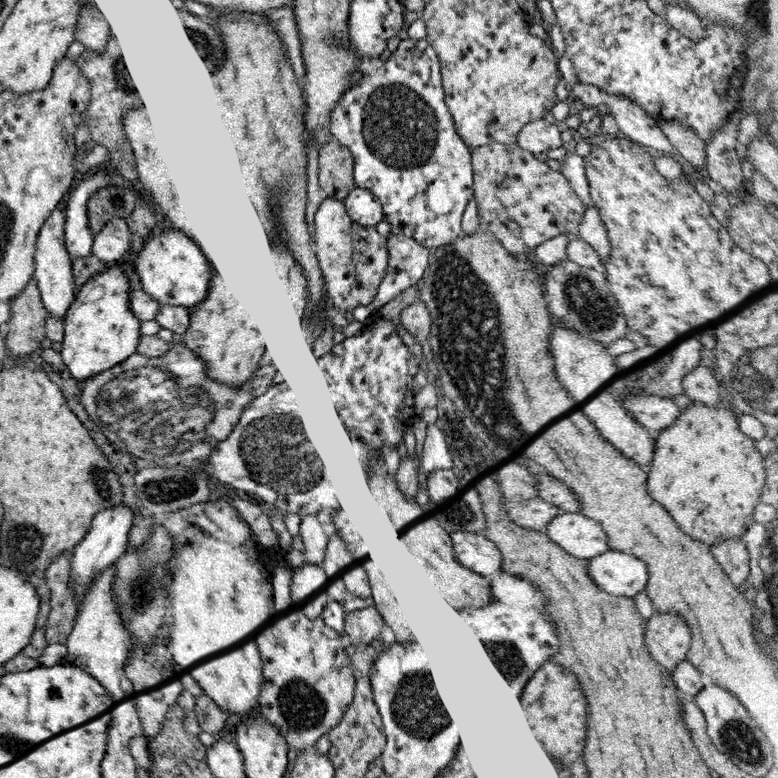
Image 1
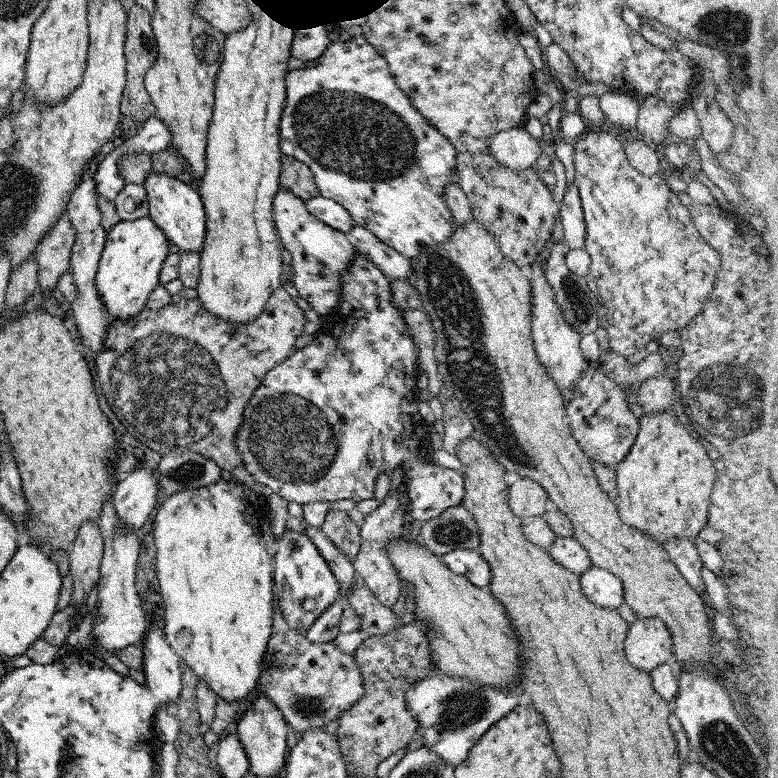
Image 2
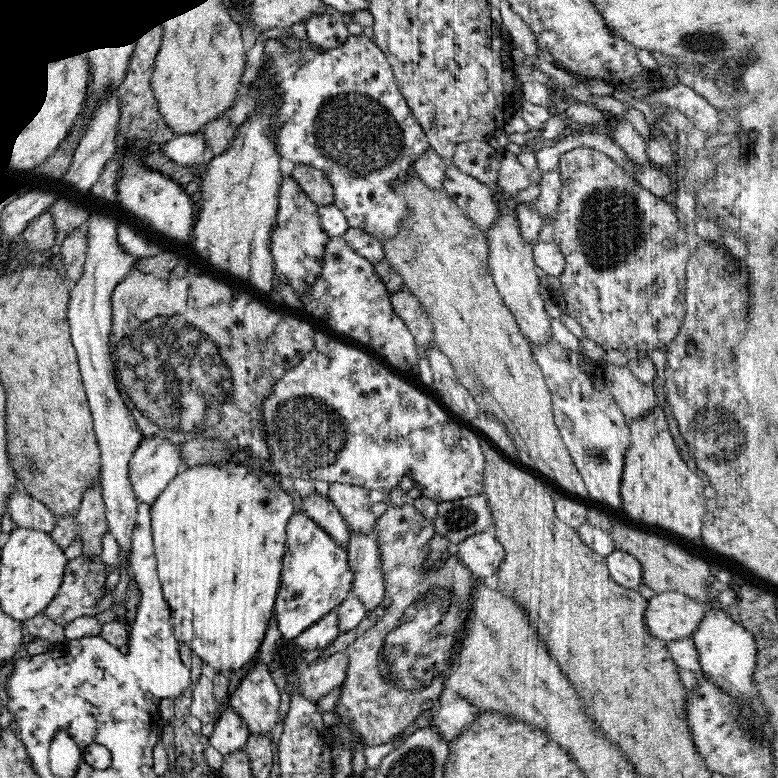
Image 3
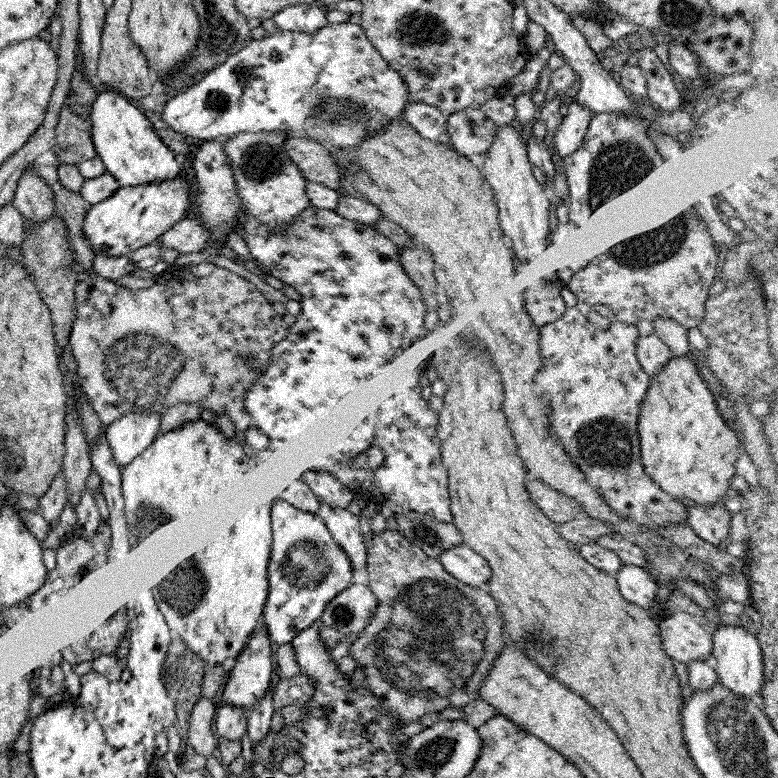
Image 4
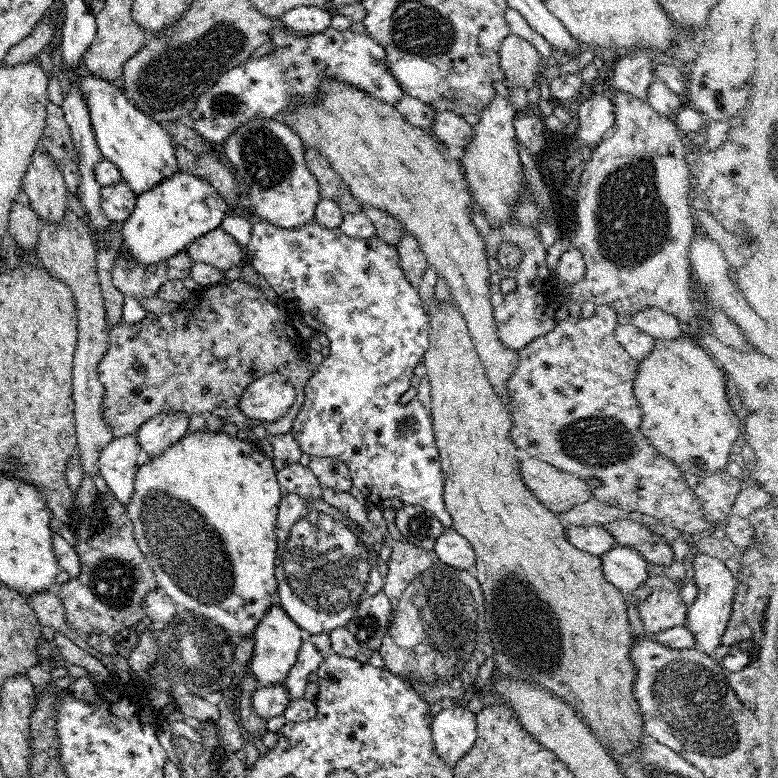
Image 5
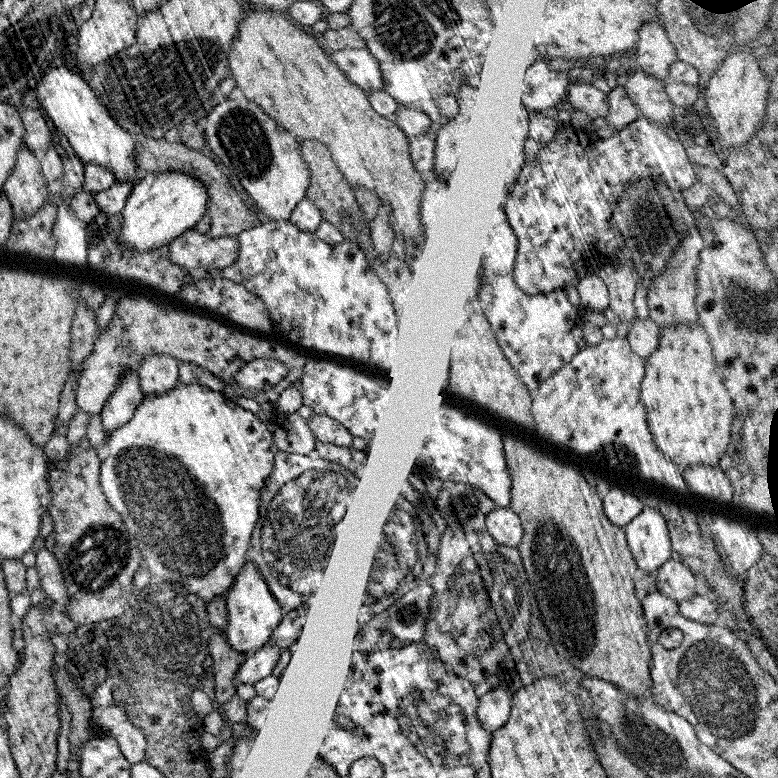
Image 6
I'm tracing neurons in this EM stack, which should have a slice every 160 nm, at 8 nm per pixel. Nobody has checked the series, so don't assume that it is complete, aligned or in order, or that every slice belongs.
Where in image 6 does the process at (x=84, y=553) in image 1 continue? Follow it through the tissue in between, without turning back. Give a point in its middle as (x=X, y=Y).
(x=158, y=374)

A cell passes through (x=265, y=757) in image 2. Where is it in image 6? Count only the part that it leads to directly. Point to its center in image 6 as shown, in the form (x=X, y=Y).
(x=252, y=618)

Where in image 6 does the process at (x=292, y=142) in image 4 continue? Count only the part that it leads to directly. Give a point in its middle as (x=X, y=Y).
(x=581, y=584)

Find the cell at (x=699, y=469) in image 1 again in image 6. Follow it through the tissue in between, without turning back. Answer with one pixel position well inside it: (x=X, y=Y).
(x=687, y=411)

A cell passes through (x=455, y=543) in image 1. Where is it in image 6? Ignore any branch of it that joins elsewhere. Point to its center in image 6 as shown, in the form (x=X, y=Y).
(x=506, y=530)

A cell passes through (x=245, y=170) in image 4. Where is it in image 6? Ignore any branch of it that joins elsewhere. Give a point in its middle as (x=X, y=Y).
(x=266, y=161)

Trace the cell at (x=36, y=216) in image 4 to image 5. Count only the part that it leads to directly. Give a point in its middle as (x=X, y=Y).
(x=44, y=186)

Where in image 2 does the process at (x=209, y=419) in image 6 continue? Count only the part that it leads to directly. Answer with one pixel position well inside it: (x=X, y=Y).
(x=214, y=550)

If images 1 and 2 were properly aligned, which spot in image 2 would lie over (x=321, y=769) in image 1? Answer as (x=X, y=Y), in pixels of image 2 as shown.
(x=324, y=774)

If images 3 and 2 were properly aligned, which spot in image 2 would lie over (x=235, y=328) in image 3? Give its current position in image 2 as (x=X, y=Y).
(x=224, y=340)

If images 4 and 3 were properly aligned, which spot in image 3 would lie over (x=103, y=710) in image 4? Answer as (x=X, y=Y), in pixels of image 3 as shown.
(x=100, y=668)

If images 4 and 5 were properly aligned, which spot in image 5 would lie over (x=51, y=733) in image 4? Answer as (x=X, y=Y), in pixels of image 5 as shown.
(x=55, y=707)

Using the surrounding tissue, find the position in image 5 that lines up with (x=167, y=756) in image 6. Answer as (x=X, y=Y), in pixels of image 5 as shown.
(x=203, y=767)

